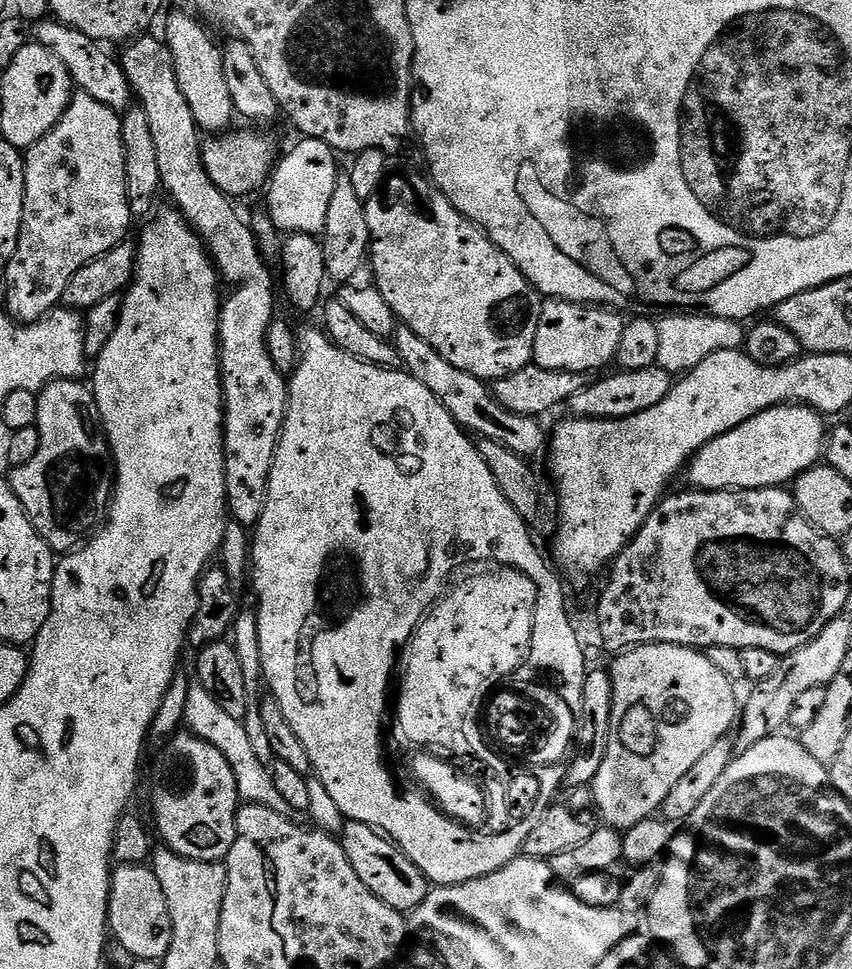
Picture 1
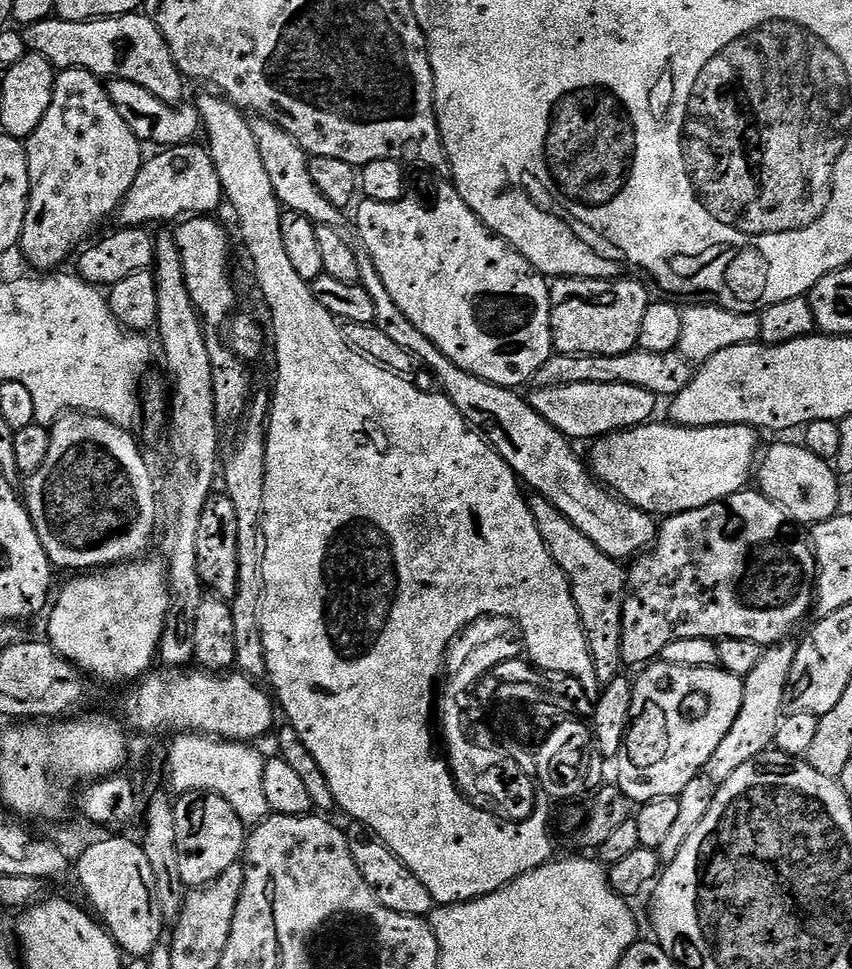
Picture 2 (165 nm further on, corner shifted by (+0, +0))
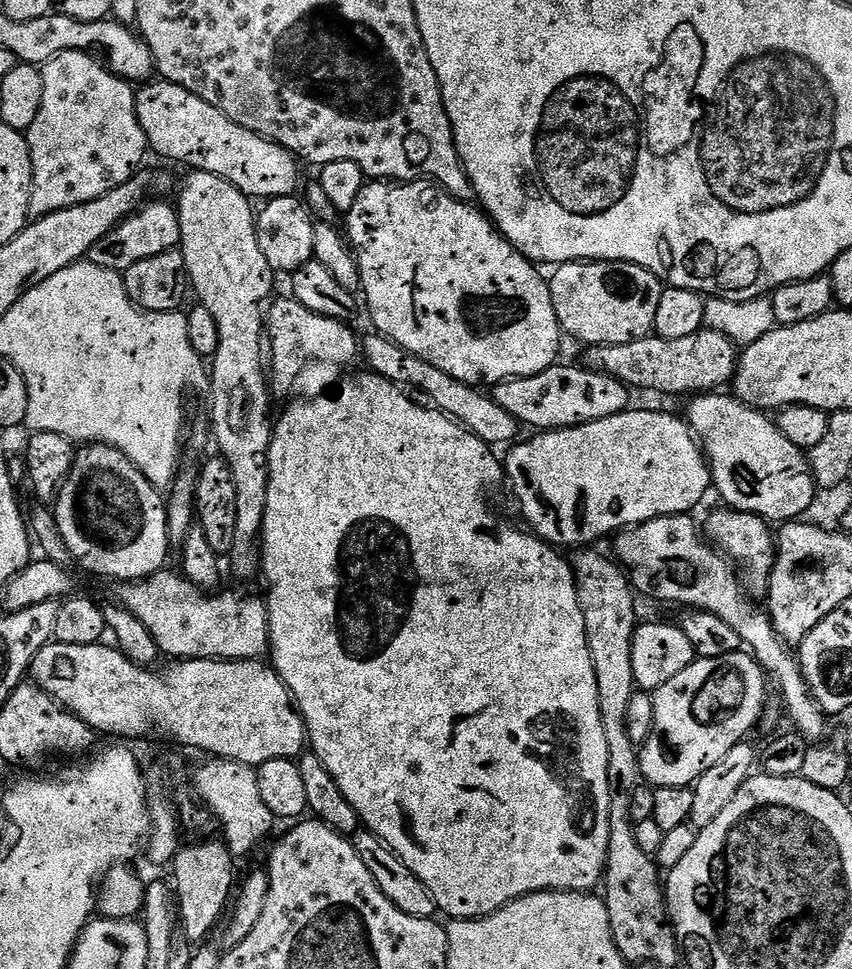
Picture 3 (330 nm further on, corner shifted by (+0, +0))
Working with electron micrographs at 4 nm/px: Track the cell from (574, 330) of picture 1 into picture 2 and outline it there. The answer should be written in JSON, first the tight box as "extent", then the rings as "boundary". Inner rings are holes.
{"extent":[551,278,650,356],"boundary":[[[560,278],[551,285],[552,347],[571,356],[617,356],[636,348],[638,329],[650,303],[649,289],[635,278]]]}

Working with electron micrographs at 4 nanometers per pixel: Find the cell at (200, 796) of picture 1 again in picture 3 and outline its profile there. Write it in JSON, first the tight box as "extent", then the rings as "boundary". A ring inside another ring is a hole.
{"extent":[170,838,237,946],"boundary":[[[212,838],[201,839],[204,840],[201,844],[192,844],[189,848],[181,847],[170,865],[172,876],[176,879],[174,899],[178,905],[178,924],[182,929],[183,939],[193,946],[203,945],[207,941],[204,939],[215,930],[224,907],[226,912],[233,899],[234,885],[237,883],[236,876],[232,873],[234,857],[231,850],[223,839],[208,839]]]}

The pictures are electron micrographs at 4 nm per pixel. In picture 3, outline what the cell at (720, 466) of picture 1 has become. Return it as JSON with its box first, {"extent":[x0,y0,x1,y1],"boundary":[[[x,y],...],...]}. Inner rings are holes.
{"extent":[506,412,713,550],"boundary":[[[619,412],[610,418],[602,418],[594,422],[579,424],[573,428],[558,428],[545,431],[543,434],[536,434],[533,440],[528,440],[525,444],[517,443],[509,447],[508,464],[506,460],[506,480],[512,483],[512,492],[516,495],[516,500],[520,503],[520,512],[524,515],[523,523],[535,535],[539,536],[546,544],[551,544],[557,549],[572,548],[571,550],[580,550],[585,546],[592,546],[595,540],[600,540],[603,536],[611,537],[621,530],[627,530],[638,524],[645,524],[647,520],[653,520],[659,516],[683,516],[691,513],[691,508],[696,508],[704,500],[708,488],[713,487],[712,470],[708,466],[708,457],[704,454],[704,449],[700,447],[699,440],[692,434],[691,428],[683,419],[671,416],[668,412]]]}

